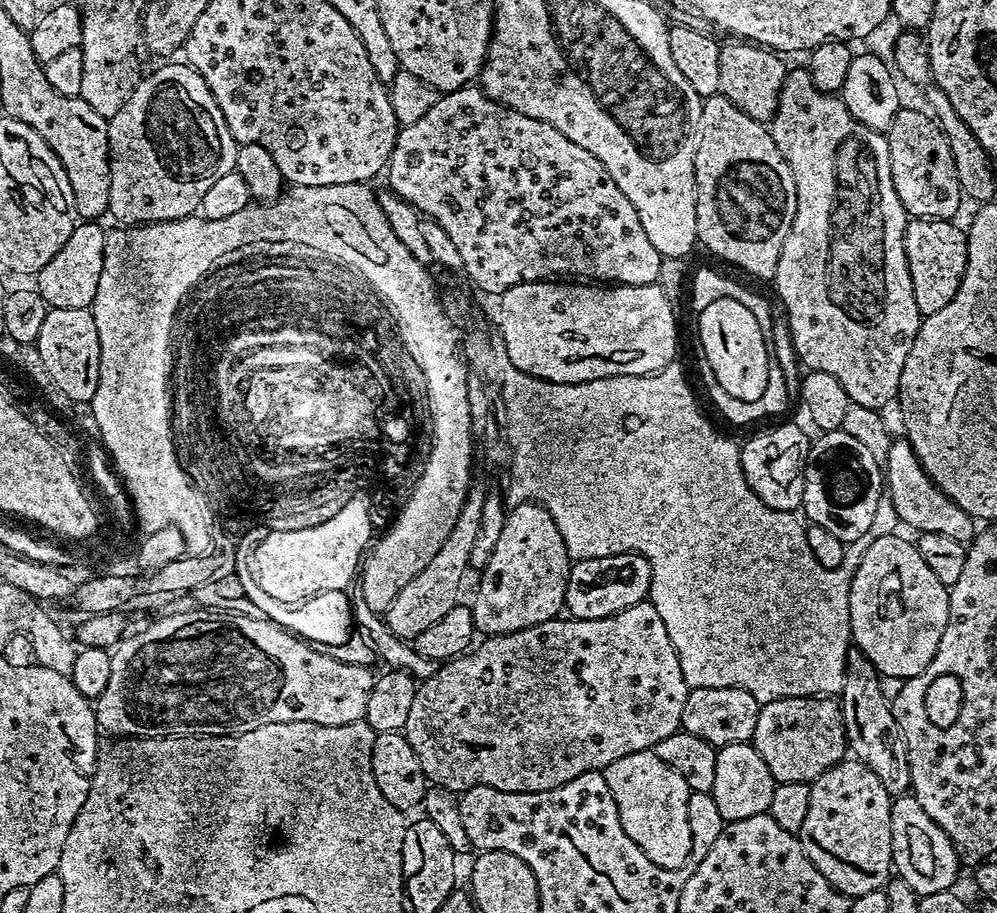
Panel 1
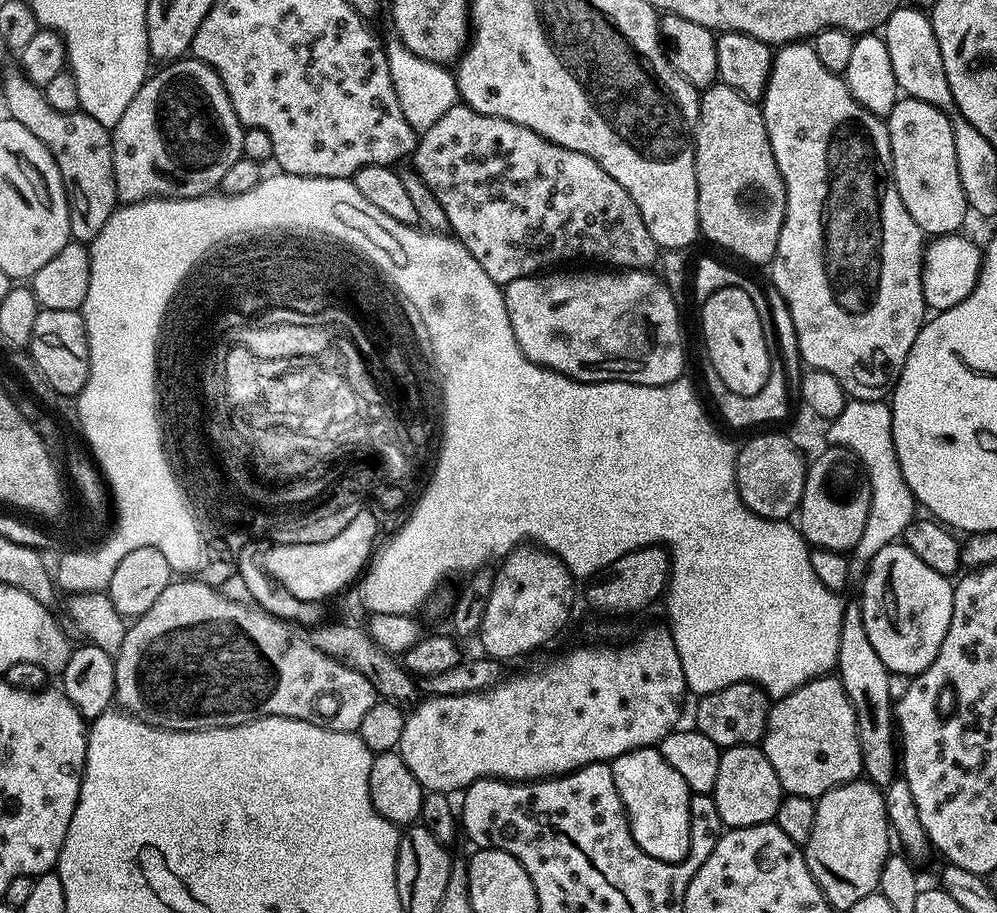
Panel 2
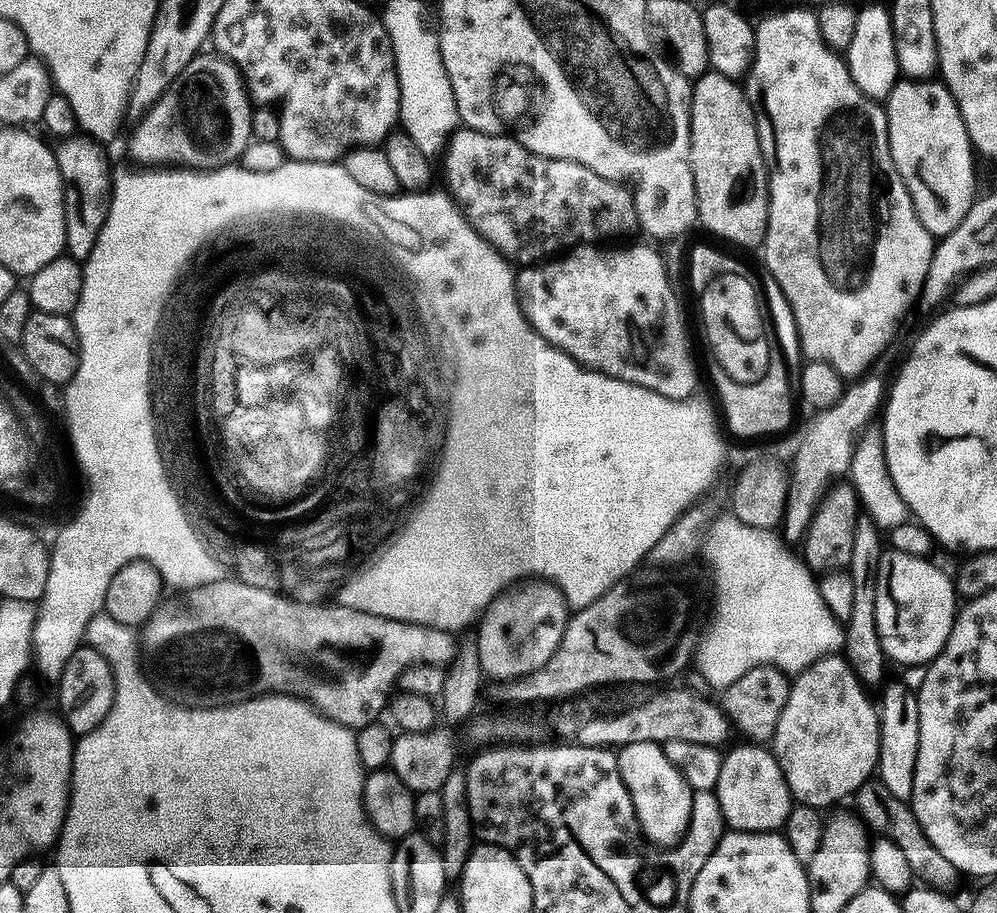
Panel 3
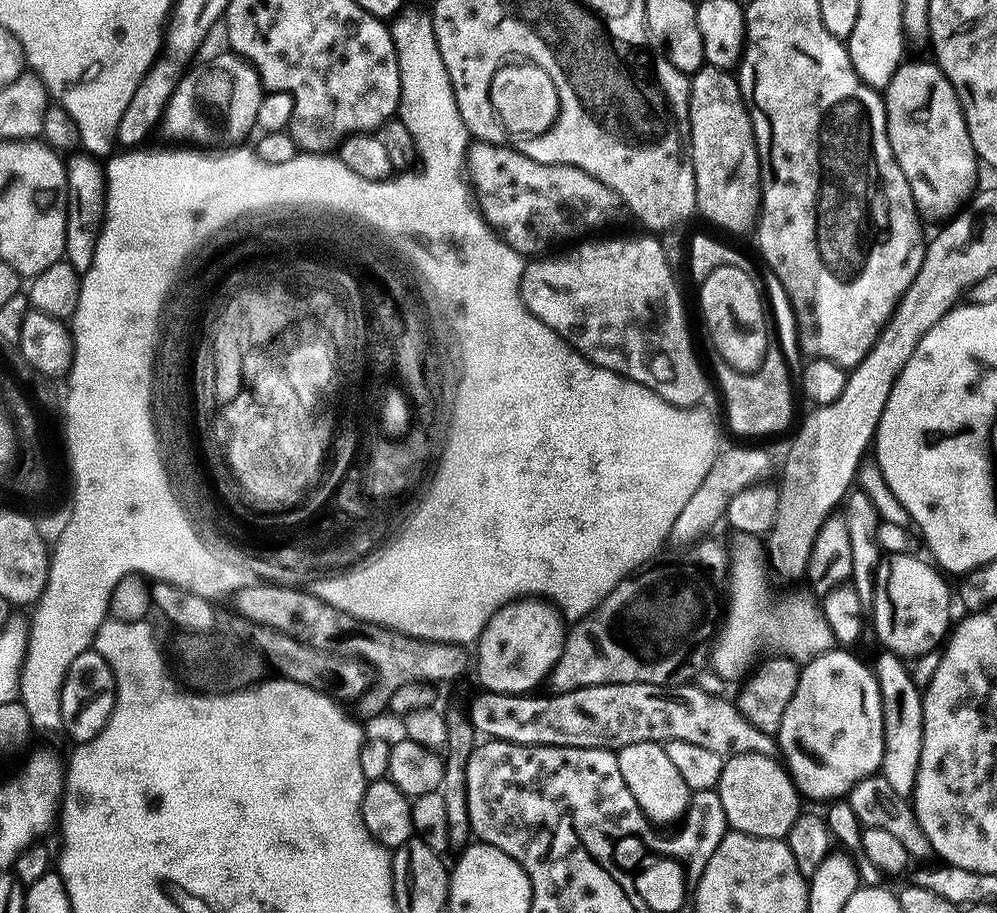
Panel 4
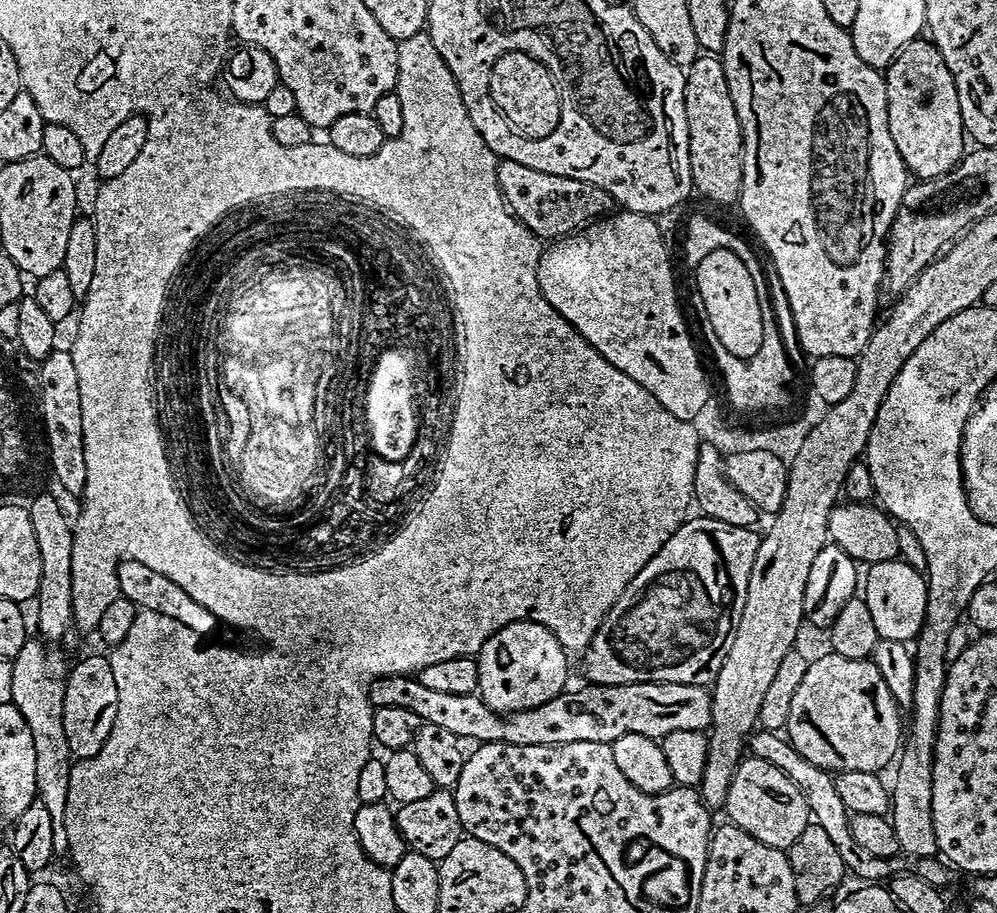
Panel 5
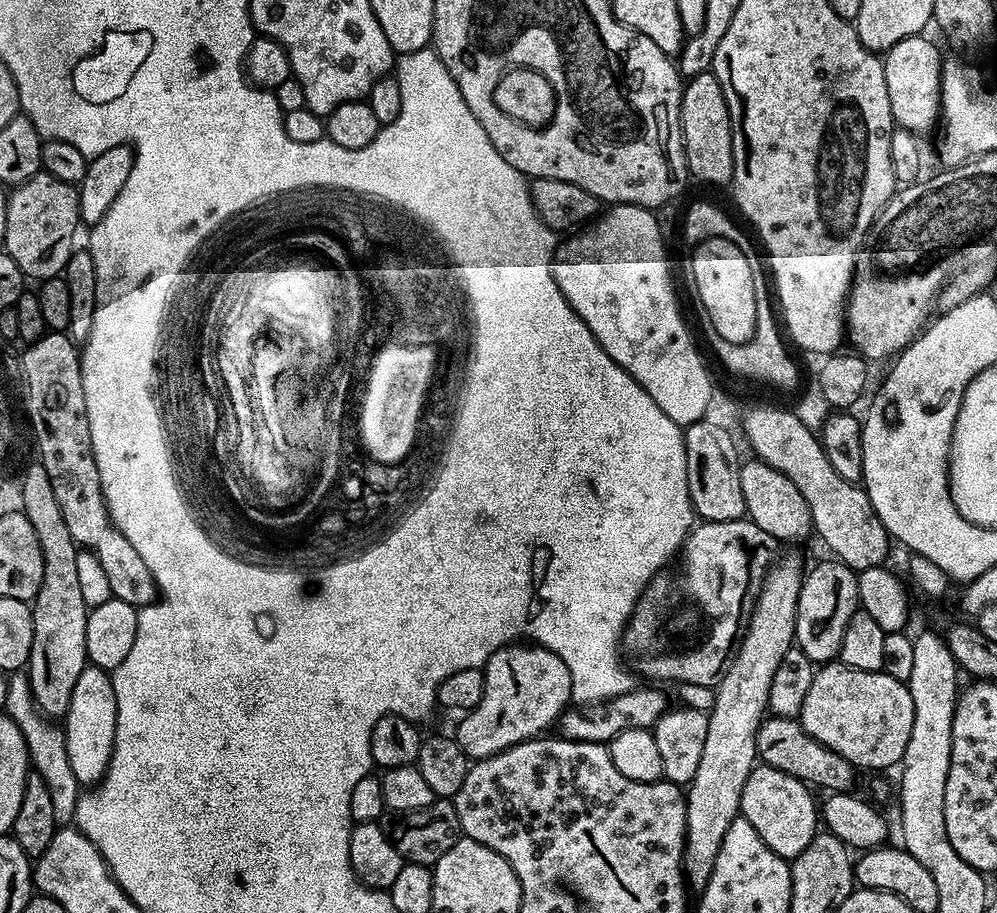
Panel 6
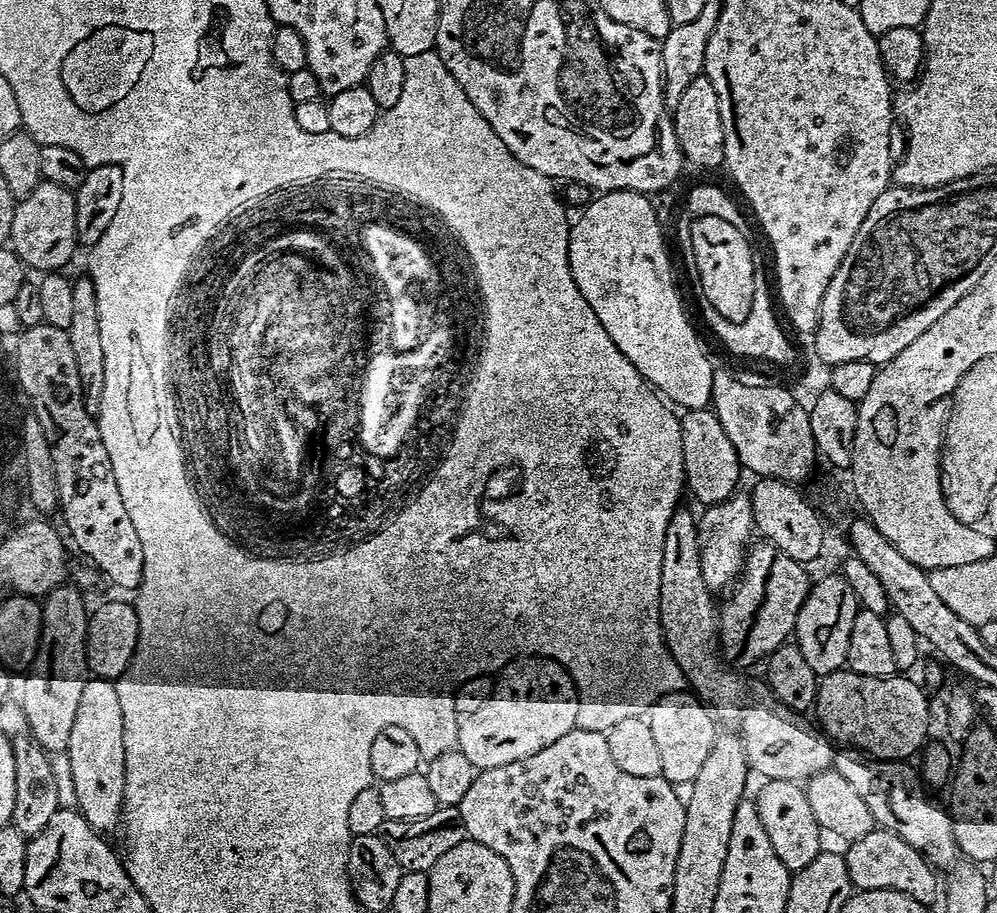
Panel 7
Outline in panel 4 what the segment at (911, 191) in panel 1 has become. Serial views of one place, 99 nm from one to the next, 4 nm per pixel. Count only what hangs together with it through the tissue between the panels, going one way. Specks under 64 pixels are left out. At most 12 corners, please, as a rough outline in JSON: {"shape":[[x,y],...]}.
{"shape":[[901,63],[882,92],[917,209],[973,195],[978,157],[940,65]]}

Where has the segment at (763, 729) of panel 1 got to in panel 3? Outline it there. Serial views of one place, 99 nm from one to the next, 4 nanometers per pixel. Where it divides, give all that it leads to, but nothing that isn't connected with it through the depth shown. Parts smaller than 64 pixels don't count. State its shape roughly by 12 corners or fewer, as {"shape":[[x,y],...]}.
{"shape":[[843,655],[791,681],[770,751],[793,801],[873,779],[880,717]]}

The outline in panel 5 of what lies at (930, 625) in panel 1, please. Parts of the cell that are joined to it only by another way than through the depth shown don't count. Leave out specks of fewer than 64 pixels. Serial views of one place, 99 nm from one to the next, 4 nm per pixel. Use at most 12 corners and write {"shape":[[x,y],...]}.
{"shape":[[904,558],[871,565],[862,598],[880,639],[915,641],[930,584]]}

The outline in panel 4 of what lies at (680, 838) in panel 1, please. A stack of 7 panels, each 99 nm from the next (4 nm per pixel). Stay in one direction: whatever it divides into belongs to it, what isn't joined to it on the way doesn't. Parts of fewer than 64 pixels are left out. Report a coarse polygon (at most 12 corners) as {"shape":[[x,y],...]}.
{"shape":[[663,744],[616,752],[618,770],[649,821],[666,826],[690,789]]}

